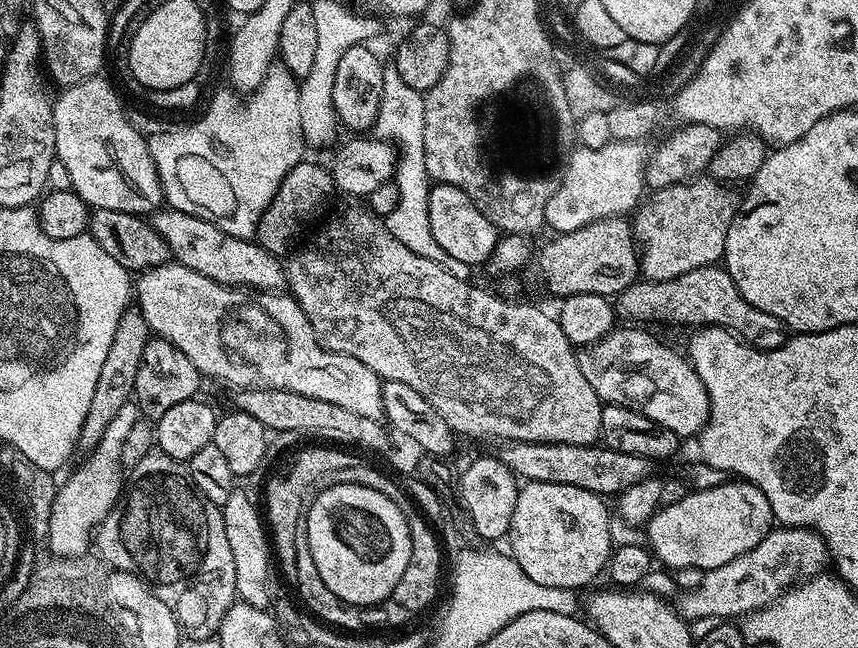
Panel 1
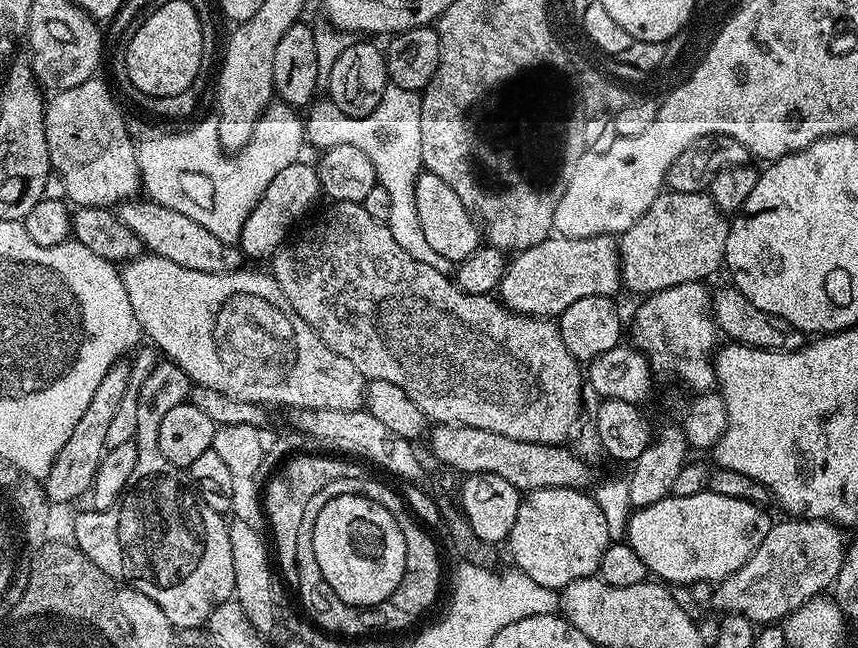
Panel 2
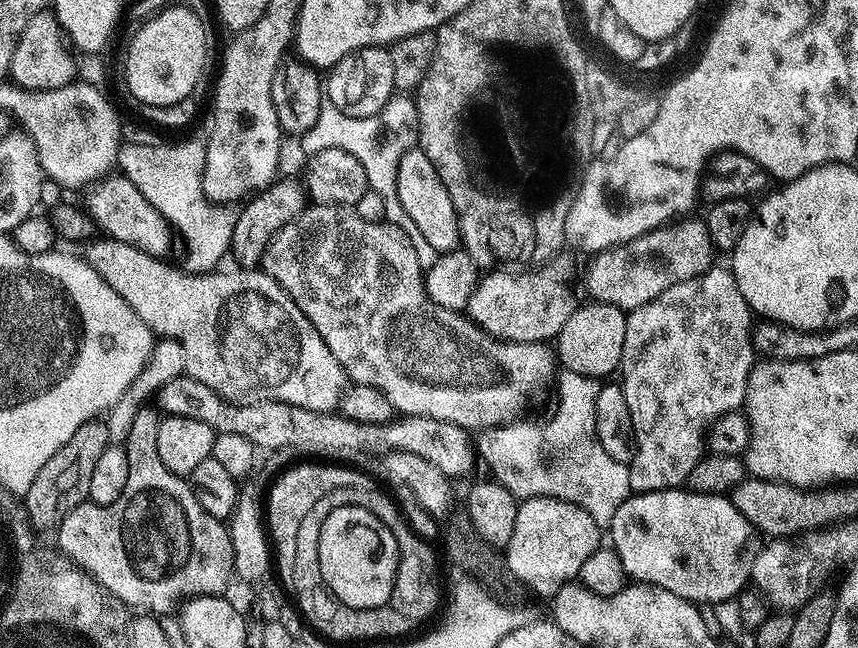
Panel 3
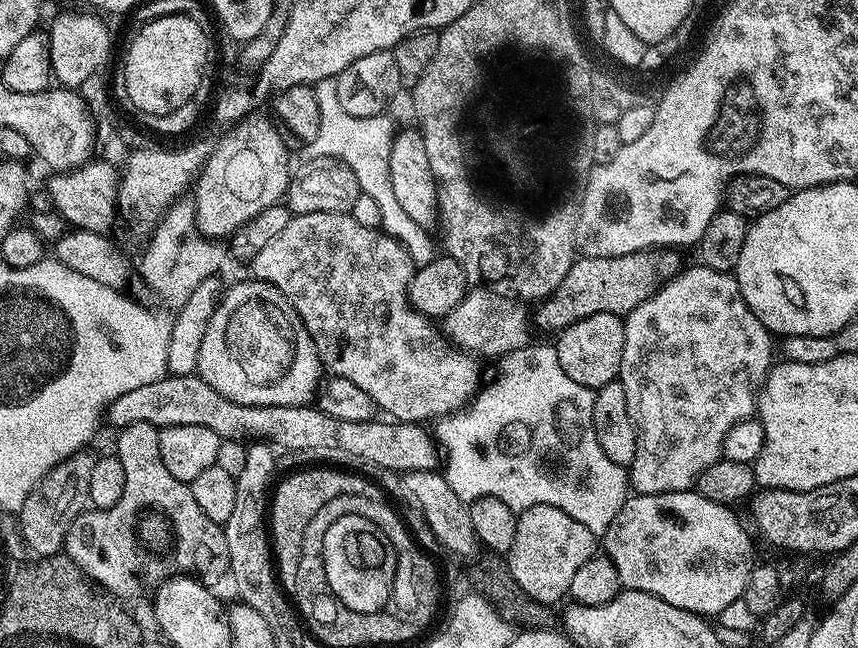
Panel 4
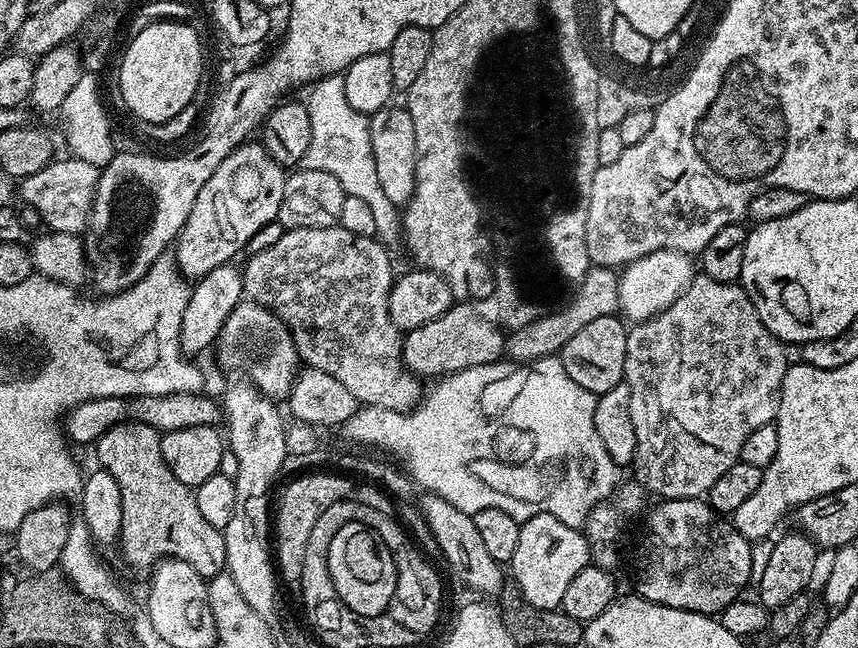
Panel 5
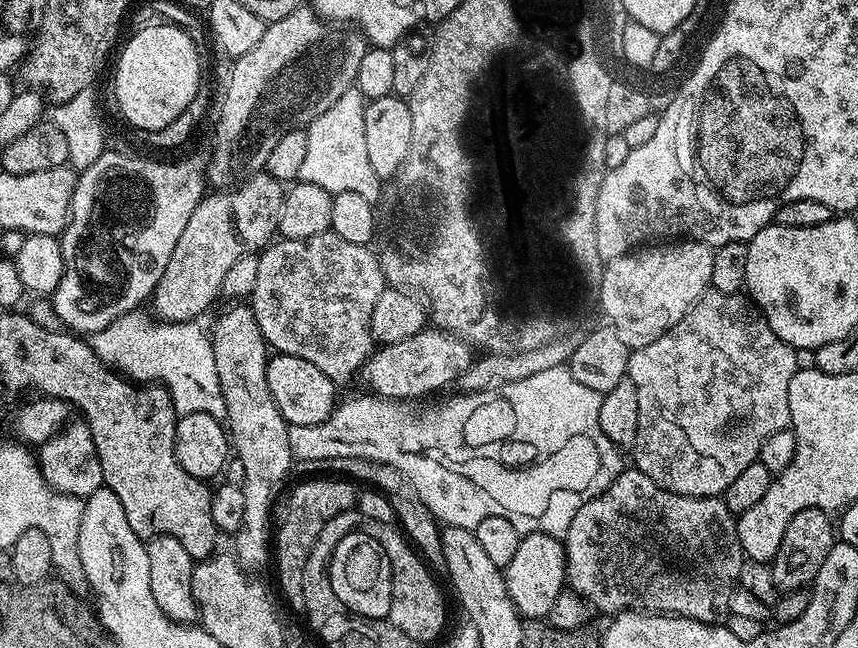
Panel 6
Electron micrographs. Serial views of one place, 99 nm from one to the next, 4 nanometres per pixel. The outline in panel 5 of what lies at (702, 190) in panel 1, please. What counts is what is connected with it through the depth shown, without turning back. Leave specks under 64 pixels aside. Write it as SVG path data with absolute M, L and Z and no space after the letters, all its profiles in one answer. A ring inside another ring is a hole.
M610 268L588 269L583 281L578 284L572 301L565 306L564 312L549 311L547 315L538 317L532 324L517 327L506 340L506 356L513 362L531 362L543 356L555 356L564 349L564 344L586 326L586 322L594 322L594 318L617 315L620 299L618 298L618 286L620 281L617 273Z

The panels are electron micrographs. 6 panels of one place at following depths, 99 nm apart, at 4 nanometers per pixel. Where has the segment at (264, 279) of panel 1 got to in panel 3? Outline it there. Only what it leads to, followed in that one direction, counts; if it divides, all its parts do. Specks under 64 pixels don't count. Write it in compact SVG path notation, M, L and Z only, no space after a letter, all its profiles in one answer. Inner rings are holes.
M112 174L99 181L89 192L92 193L88 196L86 211L91 216L93 225L99 231L100 228L104 231L101 233L105 237L126 242L126 246L138 246L138 250L151 256L164 258L169 255L167 252L172 248L174 229L161 212L146 202L134 182L127 180L123 174Z

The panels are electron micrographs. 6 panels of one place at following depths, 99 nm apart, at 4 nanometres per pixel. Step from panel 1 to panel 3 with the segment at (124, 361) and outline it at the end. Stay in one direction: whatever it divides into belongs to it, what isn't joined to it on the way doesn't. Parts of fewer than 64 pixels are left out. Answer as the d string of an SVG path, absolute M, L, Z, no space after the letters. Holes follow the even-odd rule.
M97 418L88 420L78 430L74 430L70 442L38 470L38 478L30 482L30 490L23 493L22 501L28 508L29 518L32 520L32 527L36 530L41 528L55 529L79 504L88 500L90 490L90 477L94 475L94 466L98 462L98 457L102 455L102 450L110 447L108 443L108 431L104 425L104 420Z

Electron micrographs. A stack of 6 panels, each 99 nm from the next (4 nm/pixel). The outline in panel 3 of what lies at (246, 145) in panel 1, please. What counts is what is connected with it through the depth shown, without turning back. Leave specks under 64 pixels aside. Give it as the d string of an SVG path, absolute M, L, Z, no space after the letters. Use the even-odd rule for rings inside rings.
M188 140L185 144L164 144L158 142L154 146L138 146L121 143L120 151L124 154L124 164L119 171L138 186L140 193L158 210L172 225L173 229L184 239L188 247L189 272L210 272L223 256L229 255L234 234L236 212L223 203L209 200L202 186L204 177L205 145L196 140Z

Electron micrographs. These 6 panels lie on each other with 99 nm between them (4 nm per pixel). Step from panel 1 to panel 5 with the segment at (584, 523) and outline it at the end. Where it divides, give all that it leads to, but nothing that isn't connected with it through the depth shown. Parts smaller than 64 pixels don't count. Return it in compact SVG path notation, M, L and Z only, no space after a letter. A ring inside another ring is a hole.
M534 514L534 518L525 520L520 525L518 547L510 561L510 576L530 606L542 610L559 609L562 594L566 594L574 574L589 567L589 564L588 537L581 529L566 526L566 522L550 514Z

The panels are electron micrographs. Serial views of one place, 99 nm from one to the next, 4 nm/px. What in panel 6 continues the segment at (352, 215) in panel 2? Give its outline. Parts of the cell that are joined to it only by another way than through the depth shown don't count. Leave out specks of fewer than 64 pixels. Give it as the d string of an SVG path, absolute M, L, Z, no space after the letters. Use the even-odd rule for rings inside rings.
M329 230L314 234L314 238L277 239L259 257L258 279L254 282L250 307L269 349L306 358L337 382L355 377L374 351L371 311L386 287L377 253L367 244L346 242L346 238L338 238L338 234Z

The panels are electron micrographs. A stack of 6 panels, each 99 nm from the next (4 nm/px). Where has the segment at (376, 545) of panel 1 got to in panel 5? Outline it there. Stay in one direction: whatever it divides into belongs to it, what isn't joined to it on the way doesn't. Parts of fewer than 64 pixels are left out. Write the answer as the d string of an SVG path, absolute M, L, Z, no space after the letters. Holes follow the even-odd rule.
M347 524L334 534L328 551L328 573L339 602L360 615L382 615L389 611L396 586L395 560L384 537L367 524Z

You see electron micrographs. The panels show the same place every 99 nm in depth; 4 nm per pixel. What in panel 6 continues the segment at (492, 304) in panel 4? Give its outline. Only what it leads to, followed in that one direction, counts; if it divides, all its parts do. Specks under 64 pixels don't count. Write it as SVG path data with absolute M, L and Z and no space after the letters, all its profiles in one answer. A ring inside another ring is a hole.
M435 326L406 337L393 344L377 347L360 369L359 379L364 379L365 389L371 390L385 400L416 402L419 396L428 396L439 388L455 385L457 376L466 370L474 359L474 352L468 341L461 340L451 332Z

